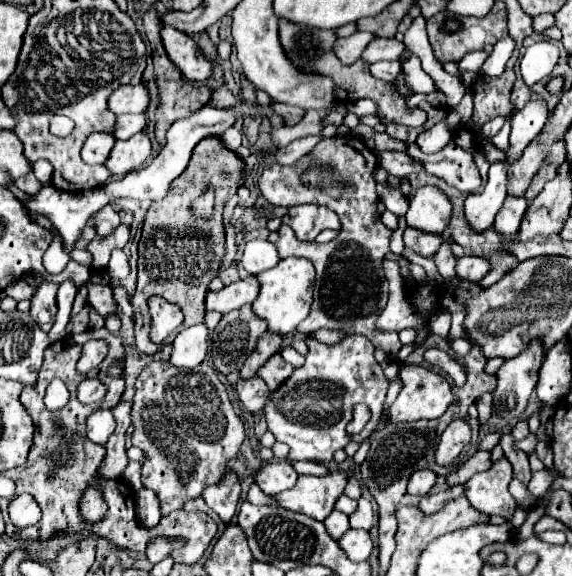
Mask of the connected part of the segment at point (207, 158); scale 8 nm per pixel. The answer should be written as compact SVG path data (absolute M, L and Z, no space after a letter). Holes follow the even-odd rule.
M219 138L201 140L191 156L185 172L173 180L165 200L157 200L149 206L143 222L143 236L139 240L139 280L137 292L131 298L135 308L135 346L143 354L155 354L161 346L149 340L149 296L163 296L171 304L181 306L185 314L183 326L193 326L203 322L205 314L205 294L213 276L219 274L221 260L225 256L225 228L223 228L223 206L237 192L239 176L243 170L243 160L227 150ZM205 188L215 188L215 212L209 220L193 220L189 212L193 200L205 192Z

